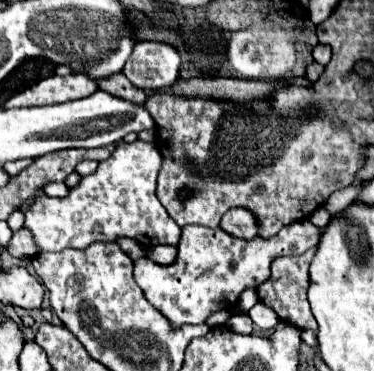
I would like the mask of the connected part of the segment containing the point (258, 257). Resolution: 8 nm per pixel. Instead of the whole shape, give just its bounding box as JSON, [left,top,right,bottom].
[134,220,320,326]

